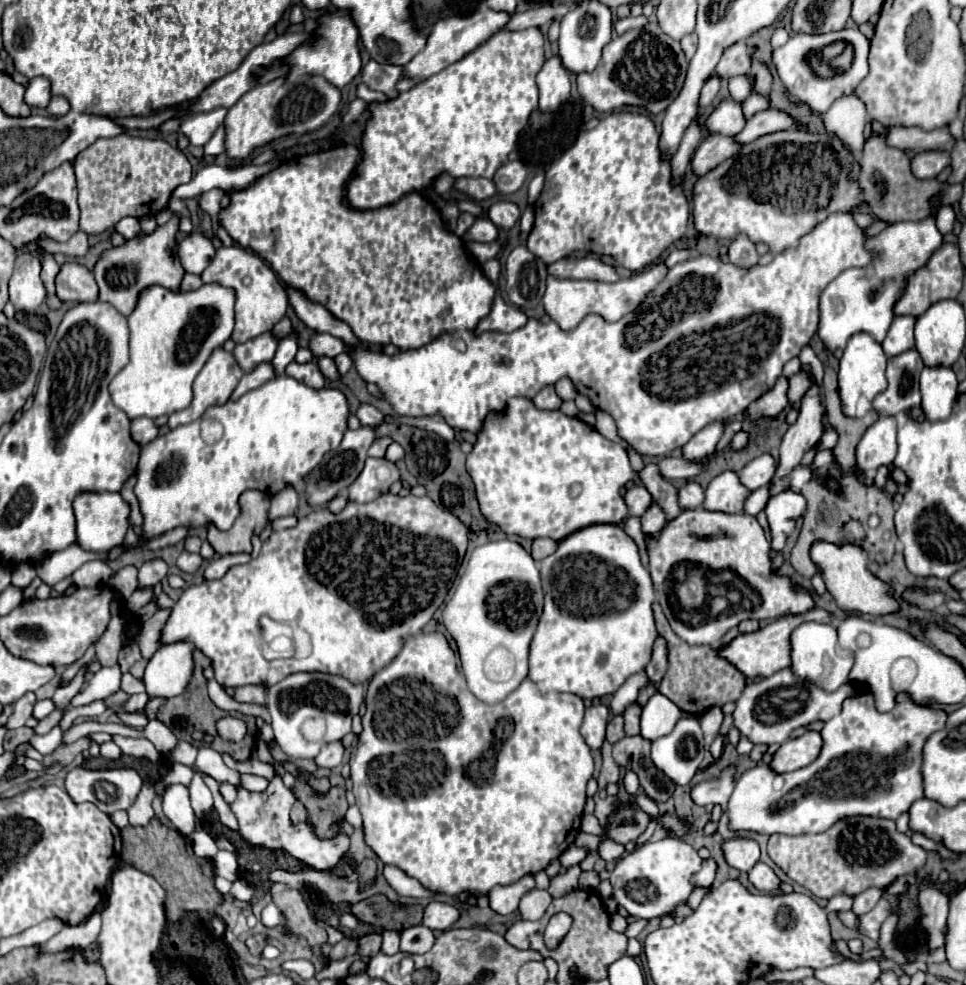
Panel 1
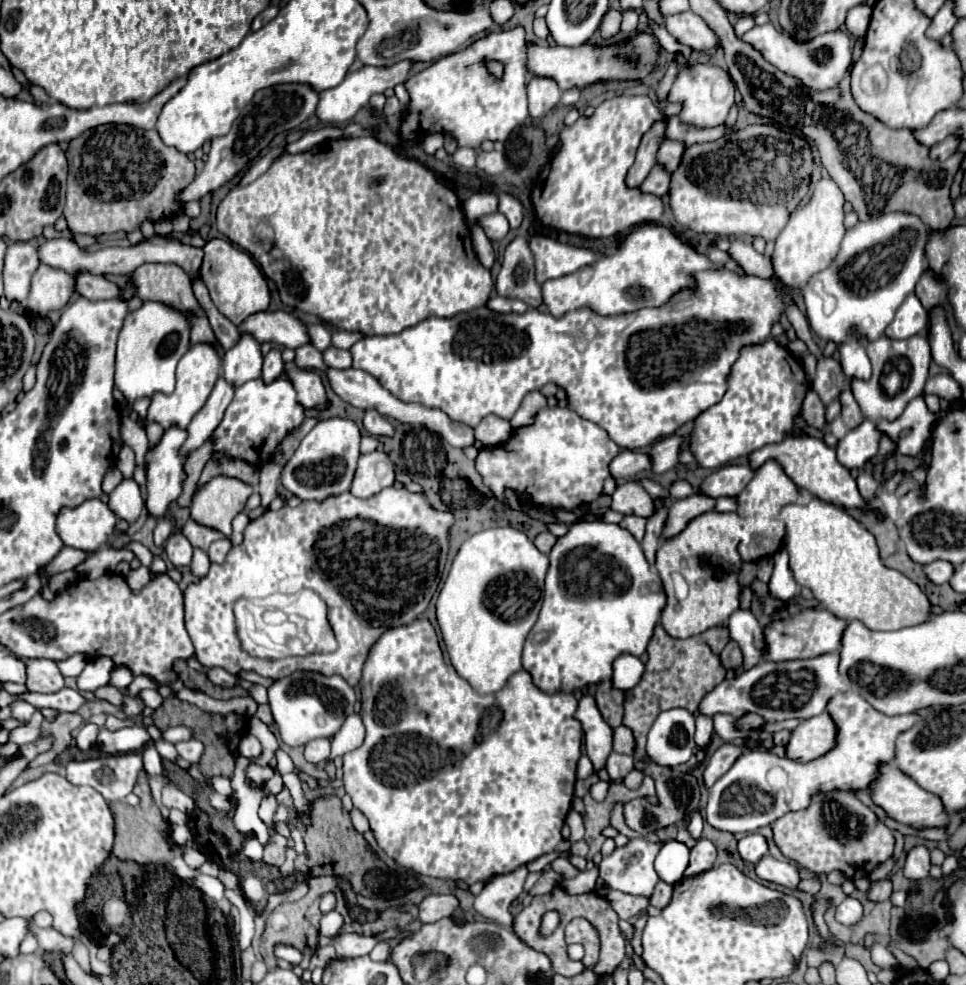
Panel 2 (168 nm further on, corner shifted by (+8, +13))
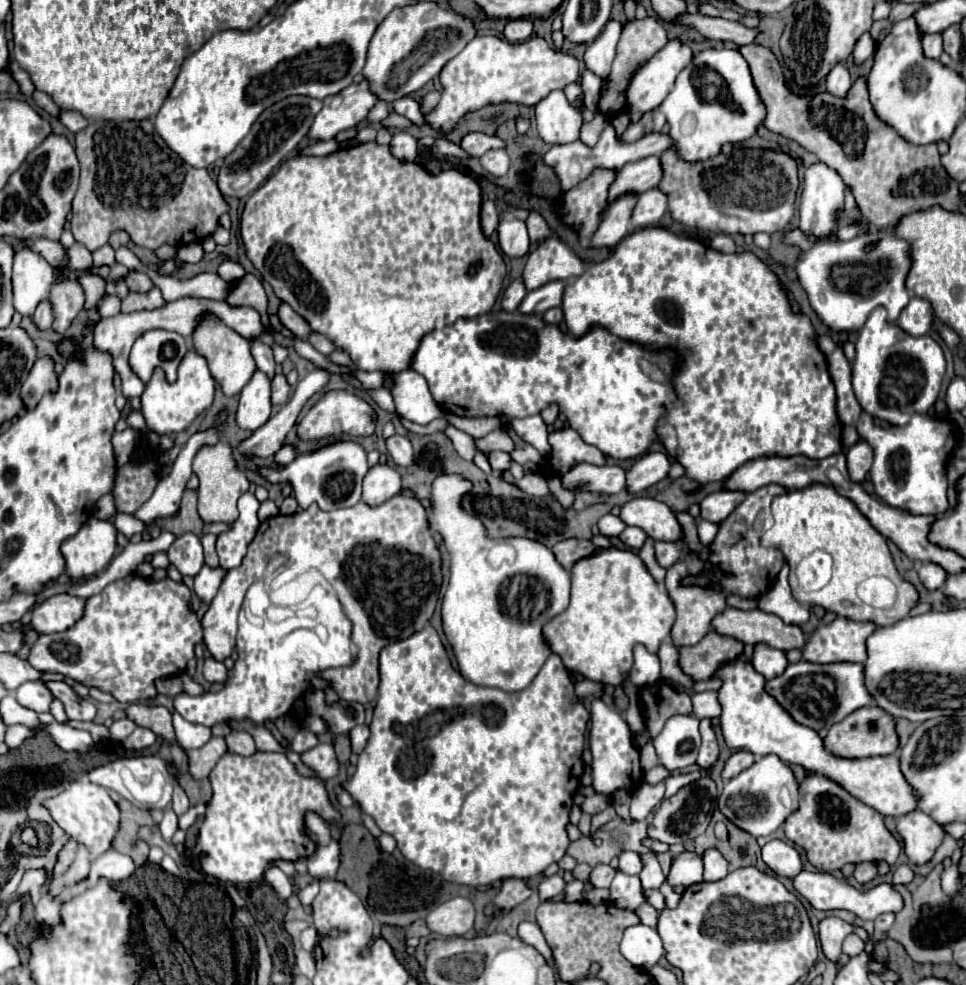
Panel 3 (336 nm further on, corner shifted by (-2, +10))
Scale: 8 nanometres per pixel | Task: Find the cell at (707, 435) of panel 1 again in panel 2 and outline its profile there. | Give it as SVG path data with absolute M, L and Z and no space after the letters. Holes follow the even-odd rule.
M667 437L667 439L657 441L649 449L653 473L665 473L665 471L669 471L671 467L677 465L677 455L679 455L679 445L681 443L683 443L681 437Z

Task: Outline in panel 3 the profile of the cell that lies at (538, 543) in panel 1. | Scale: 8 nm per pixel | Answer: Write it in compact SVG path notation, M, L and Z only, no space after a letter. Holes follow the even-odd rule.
M569 538L569 540L561 540L553 546L553 554L557 558L557 562L569 570L579 558L589 556L595 552L595 546L589 540L579 540L579 538Z

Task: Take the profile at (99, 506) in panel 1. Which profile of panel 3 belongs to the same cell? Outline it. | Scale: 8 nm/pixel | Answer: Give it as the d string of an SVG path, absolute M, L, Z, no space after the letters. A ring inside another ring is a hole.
M89 518L81 530L71 536L69 540L65 540L61 544L61 552L65 556L65 572L73 578L73 580L83 580L87 576L95 576L97 572L101 572L103 568L109 566L109 562L113 560L115 548L117 548L117 528L111 520L101 520L101 518Z

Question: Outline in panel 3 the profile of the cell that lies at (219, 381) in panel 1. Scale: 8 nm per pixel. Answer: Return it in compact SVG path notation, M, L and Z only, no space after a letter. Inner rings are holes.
M189 350L185 354L181 366L179 366L175 384L169 384L163 378L161 370L157 370L153 374L153 380L145 386L145 392L143 392L143 398L141 398L145 422L157 434L173 434L173 432L177 434L177 432L183 432L183 430L187 430L193 424L193 420L197 416L201 416L205 410L211 408L213 398L215 398L215 390L217 390L217 382L213 378L213 374L209 372L207 360L201 354L197 354L195 350Z

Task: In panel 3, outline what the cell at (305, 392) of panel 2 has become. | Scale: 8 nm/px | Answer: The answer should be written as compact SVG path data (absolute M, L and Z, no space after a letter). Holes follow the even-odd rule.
M329 390L311 406L307 416L299 422L297 434L303 440L319 440L325 436L367 436L373 430L375 430L375 412L365 400L345 390Z

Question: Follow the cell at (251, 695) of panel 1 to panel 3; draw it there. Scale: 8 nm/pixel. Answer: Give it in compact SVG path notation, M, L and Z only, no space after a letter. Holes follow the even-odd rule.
M207 658L207 660L205 660L203 674L205 674L205 680L209 680L209 682L225 682L227 668L225 668L223 662L217 662L217 660L213 660L213 658Z

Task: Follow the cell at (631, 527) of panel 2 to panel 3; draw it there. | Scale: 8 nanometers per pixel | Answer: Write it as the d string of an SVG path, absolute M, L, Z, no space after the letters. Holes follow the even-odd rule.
M627 526L623 532L621 532L621 542L631 548L631 550L639 550L641 544L645 542L645 532L641 532L641 528L633 528L633 526Z

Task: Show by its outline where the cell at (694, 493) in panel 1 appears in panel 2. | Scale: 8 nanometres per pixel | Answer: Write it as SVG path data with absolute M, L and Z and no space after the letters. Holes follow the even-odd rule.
M677 481L677 483L671 485L669 493L671 493L673 499L685 499L685 497L691 497L695 491L693 491L693 487L687 481Z

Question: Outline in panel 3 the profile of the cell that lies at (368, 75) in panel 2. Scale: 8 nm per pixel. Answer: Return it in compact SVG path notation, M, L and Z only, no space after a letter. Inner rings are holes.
M367 80L351 84L335 96L327 96L323 100L323 110L315 116L309 130L309 138L331 140L337 132L359 126L377 102Z

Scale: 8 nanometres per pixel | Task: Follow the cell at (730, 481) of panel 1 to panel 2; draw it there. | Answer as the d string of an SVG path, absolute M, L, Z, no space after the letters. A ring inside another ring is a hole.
M695 493L683 501L675 501L671 505L671 509L667 511L667 519L665 519L665 527L661 533L661 539L671 539L675 535L679 535L687 523L707 511L711 511L715 507L715 499L711 497L703 497L701 493Z

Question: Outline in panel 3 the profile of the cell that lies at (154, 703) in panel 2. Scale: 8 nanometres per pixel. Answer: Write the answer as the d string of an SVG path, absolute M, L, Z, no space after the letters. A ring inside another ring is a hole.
M253 584L245 594L239 612L239 658L235 660L235 668L229 670L225 688L201 696L179 694L173 698L175 712L185 720L207 728L239 718L251 718L255 724L263 724L265 720L291 712L293 700L309 688L309 676L353 662L351 622L333 594L327 594L327 608L323 608L317 618L293 616L283 622L271 622L269 606L271 602L265 584Z

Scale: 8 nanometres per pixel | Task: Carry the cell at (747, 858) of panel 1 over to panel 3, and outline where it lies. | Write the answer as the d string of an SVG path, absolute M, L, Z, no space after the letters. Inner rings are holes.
M769 840L765 846L761 846L761 858L779 876L793 878L797 872L801 872L797 850L781 840Z

